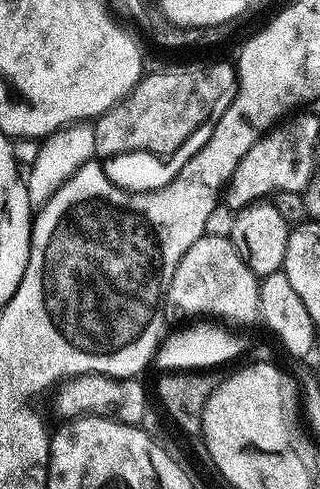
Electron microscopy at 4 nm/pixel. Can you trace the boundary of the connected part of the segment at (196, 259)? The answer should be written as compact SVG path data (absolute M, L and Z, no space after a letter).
M204 234L179 260L169 285L168 301L185 314L214 314L225 322L249 326L260 319L259 278L245 262L232 237Z

